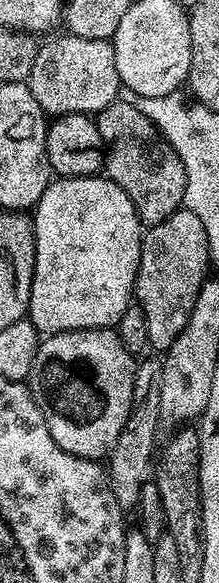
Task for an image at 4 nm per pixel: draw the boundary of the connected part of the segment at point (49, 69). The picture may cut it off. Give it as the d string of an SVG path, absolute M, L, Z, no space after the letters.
M66 35L66 37L57 37L54 36L52 39L54 41L49 41L46 43L38 44L37 54L35 55L35 63L31 67L27 78L27 84L31 95L35 95L35 103L39 103L39 107L46 115L60 115L63 113L87 113L90 115L96 115L101 112L102 109L105 109L110 103L118 100L119 93L117 89L122 88L121 80L119 79L119 71L115 67L115 51L113 50L112 40L104 41L103 39L83 39L82 37L75 37L72 35Z

